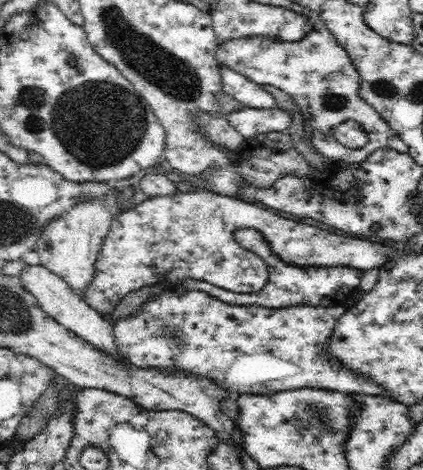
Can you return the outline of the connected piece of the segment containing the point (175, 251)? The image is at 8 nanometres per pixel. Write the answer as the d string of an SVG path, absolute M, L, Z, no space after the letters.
M177 192L170 195L150 197L138 205L134 205L114 217L97 255L95 273L92 282L84 289L83 299L89 303L102 317L109 317L115 306L125 295L136 294L144 288L148 289L158 282L167 280L175 287L180 287L185 278L193 278L235 293L252 294L263 290L268 282L266 263L253 252L243 248L235 239L237 229L254 228L267 239L269 249L286 264L301 267L347 266L359 272L381 267L387 262L395 261L400 252L381 243L345 238L309 224L299 224L295 220L277 216L266 207L246 200L244 197L230 197L213 192Z

